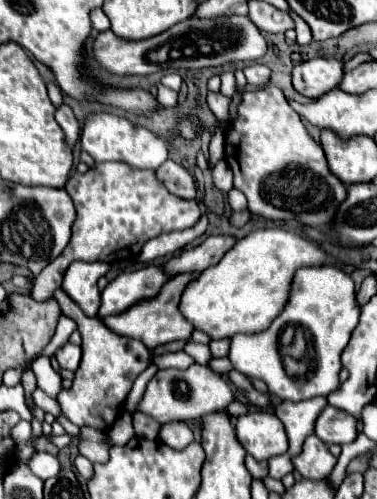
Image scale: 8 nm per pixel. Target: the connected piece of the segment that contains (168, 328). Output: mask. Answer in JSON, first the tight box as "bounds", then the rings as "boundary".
{"bounds":[103,274,197,350],"boundary":[[[179,274],[175,278],[171,278],[163,288],[161,294],[153,300],[145,300],[139,302],[137,306],[125,310],[123,314],[117,314],[113,318],[103,318],[105,326],[109,326],[113,332],[121,334],[121,336],[129,336],[129,338],[137,338],[141,340],[149,350],[173,342],[173,340],[189,340],[191,332],[193,332],[193,324],[189,320],[183,318],[181,310],[179,310],[179,302],[181,302],[181,294],[187,288],[187,284],[191,280],[195,280],[197,274]]]}

